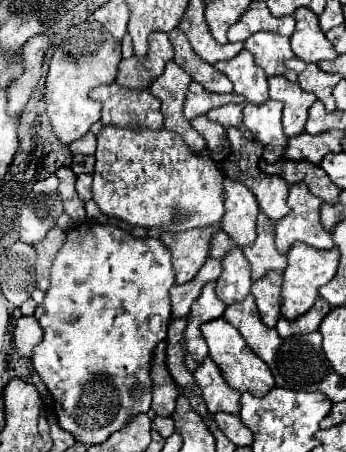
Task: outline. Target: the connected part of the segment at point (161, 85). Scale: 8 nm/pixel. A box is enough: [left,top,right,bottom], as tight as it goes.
[148,62,204,154]

